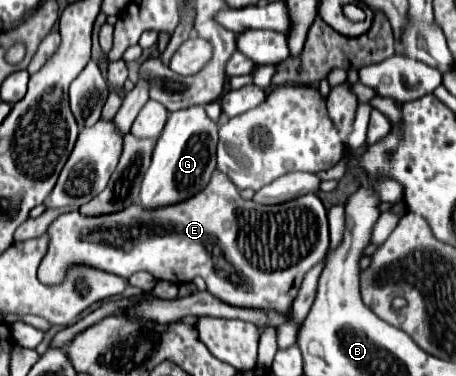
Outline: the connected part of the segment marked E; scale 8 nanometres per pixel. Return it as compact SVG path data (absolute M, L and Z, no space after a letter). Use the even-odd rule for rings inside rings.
M214 170L212 180L202 192L184 202L156 210L146 210L140 204L132 204L122 212L104 216L82 216L80 212L68 212L50 224L48 234L50 248L38 270L38 278L44 284L60 284L66 268L74 264L90 264L94 268L114 272L122 278L130 278L134 272L144 270L150 272L156 280L166 280L172 284L186 284L200 276L208 284L208 292L230 306L262 310L270 308L280 314L292 310L304 274L324 260L324 254L330 246L326 208L316 194L306 194L276 206L266 206L240 198L236 186L220 170Z

